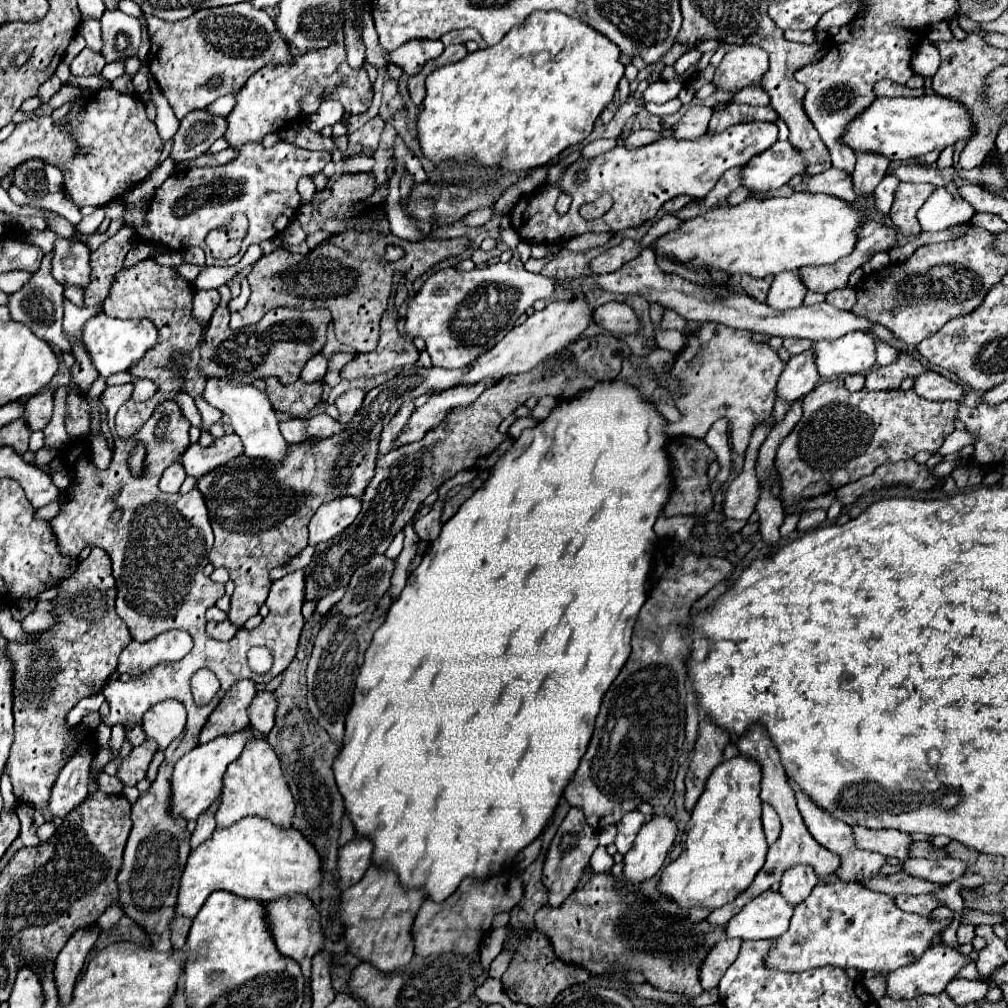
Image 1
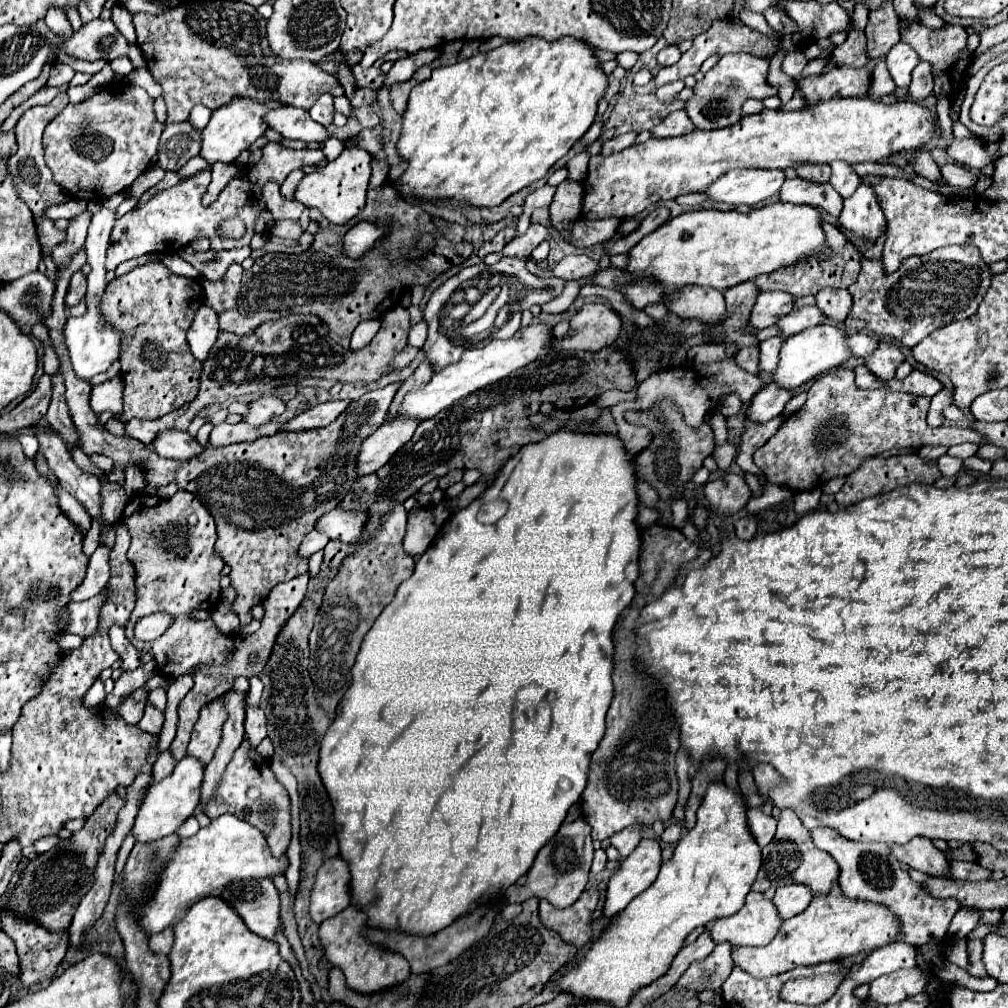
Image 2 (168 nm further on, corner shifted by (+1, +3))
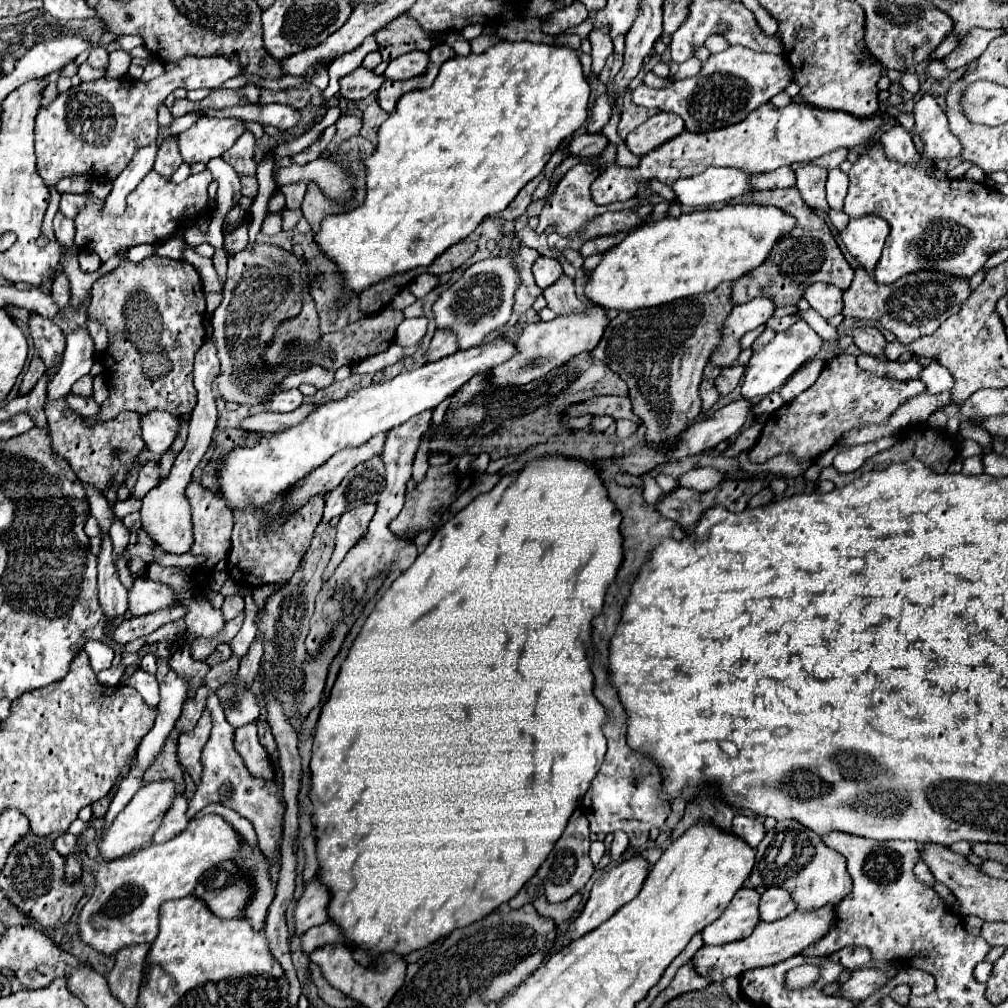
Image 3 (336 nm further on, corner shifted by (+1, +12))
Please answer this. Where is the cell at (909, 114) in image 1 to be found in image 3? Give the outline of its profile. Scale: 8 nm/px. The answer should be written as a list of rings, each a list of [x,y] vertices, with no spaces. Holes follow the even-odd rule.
[[[766,103],[754,109],[742,123],[730,125],[726,129],[710,133],[680,133],[674,141],[666,141],[662,149],[640,157],[640,167],[606,167],[602,175],[592,183],[592,199],[598,205],[610,205],[614,201],[628,201],[638,193],[640,183],[656,177],[660,183],[672,185],[680,177],[696,175],[706,171],[706,167],[736,167],[746,173],[766,173],[792,163],[808,163],[824,153],[836,151],[840,147],[856,147],[872,141],[874,133],[880,129],[880,115],[866,121],[858,121],[846,113],[820,111],[806,103],[790,103],[784,109],[776,109]]]

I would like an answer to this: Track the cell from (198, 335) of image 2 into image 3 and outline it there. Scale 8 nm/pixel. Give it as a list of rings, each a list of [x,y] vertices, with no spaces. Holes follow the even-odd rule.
[[[206,341],[198,353],[196,353],[196,363],[194,363],[194,387],[198,391],[198,403],[192,411],[192,419],[190,419],[190,431],[188,431],[188,441],[184,445],[184,449],[180,451],[180,455],[174,461],[174,467],[168,475],[168,479],[164,479],[158,487],[154,487],[144,499],[142,499],[142,527],[144,531],[150,535],[150,539],[154,543],[160,545],[160,549],[168,555],[184,555],[190,553],[192,547],[192,513],[190,513],[190,503],[184,497],[186,485],[190,483],[192,471],[194,467],[202,461],[204,453],[208,451],[210,443],[212,443],[212,433],[216,427],[216,419],[218,419],[218,411],[216,411],[216,403],[214,403],[214,379],[218,377],[218,357],[216,357],[216,349],[212,341]]]

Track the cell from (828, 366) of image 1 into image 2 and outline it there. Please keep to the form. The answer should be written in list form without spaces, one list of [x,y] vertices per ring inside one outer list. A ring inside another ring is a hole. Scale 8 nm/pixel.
[[[826,324],[816,326],[814,330],[804,330],[802,334],[796,334],[794,338],[786,338],[784,346],[780,350],[780,362],[778,368],[772,374],[772,380],[778,382],[782,388],[798,388],[820,374],[828,374],[832,368],[840,368],[852,358],[850,346],[848,346],[850,334],[842,326]]]

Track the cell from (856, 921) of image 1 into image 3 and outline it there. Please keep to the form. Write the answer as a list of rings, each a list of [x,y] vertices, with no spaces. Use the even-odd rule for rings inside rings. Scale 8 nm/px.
[[[834,907],[818,909],[814,913],[802,913],[794,911],[782,921],[772,921],[772,923],[758,923],[756,929],[752,931],[750,937],[742,941],[734,941],[730,945],[720,945],[720,947],[702,947],[694,953],[690,959],[696,973],[706,977],[712,983],[720,983],[726,977],[738,977],[740,973],[754,969],[754,967],[766,967],[766,965],[776,965],[780,961],[786,961],[794,955],[798,955],[806,945],[812,945],[818,941],[818,937],[824,937],[830,931],[830,925],[834,923]]]

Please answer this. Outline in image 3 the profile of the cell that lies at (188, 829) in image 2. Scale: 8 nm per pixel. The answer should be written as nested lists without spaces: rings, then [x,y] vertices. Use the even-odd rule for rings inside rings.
[[[178,795],[178,797],[172,801],[172,805],[168,807],[168,811],[166,811],[160,827],[156,829],[156,833],[154,833],[154,837],[152,837],[154,843],[166,843],[168,839],[176,837],[176,835],[188,825],[186,805],[188,805],[188,803],[186,803],[186,797],[184,797],[184,795]]]

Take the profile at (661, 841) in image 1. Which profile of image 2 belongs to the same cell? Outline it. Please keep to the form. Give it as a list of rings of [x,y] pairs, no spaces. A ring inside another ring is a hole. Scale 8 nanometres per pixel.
[[[712,782],[698,808],[696,826],[678,842],[674,856],[666,864],[662,864],[658,840],[640,840],[608,882],[604,916],[622,912],[572,972],[566,972],[558,980],[558,988],[574,996],[610,1000],[614,1006],[626,1006],[638,988],[666,974],[684,938],[694,928],[738,912],[762,862],[760,846],[750,834],[746,812],[748,804],[738,790],[724,782]]]

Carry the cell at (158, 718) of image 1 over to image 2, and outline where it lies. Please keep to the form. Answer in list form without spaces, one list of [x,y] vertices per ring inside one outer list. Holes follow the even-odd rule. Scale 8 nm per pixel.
[[[156,688],[156,690],[152,690],[152,692],[148,694],[148,702],[150,702],[154,708],[158,708],[158,710],[164,712],[164,708],[166,708],[166,688]]]

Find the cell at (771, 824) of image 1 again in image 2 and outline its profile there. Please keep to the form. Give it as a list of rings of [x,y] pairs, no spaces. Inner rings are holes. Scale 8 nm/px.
[[[760,806],[748,810],[748,822],[750,822],[750,830],[752,830],[752,834],[760,846],[766,846],[774,838],[778,822],[774,816],[764,814]]]

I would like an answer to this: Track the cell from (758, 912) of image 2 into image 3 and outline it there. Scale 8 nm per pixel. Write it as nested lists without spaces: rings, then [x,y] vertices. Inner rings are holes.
[[[742,887],[726,911],[702,931],[704,945],[724,945],[746,939],[758,923],[758,901],[760,895],[756,889]]]

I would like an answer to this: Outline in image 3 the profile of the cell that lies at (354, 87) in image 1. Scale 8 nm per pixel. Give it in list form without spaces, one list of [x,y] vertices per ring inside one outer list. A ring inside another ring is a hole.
[[[198,119],[188,131],[176,137],[178,151],[184,163],[208,163],[228,151],[236,139],[244,133],[244,123],[240,119]]]

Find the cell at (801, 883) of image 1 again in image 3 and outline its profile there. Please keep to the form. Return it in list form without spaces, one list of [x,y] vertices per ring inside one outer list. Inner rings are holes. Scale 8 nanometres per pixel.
[[[770,887],[760,897],[758,913],[760,913],[760,921],[768,921],[770,923],[770,921],[784,919],[794,909],[796,909],[796,905],[794,905],[790,893],[786,893],[780,887]]]

